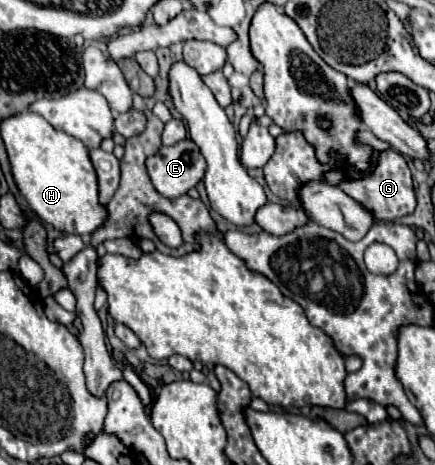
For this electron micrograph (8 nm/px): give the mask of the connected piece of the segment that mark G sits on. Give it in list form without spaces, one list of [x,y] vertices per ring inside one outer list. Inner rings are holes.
[[[384,150],[370,176],[366,176],[362,180],[344,180],[340,184],[340,188],[350,198],[364,204],[364,208],[372,212],[376,222],[392,222],[396,218],[412,214],[416,208],[416,194],[414,194],[414,186],[412,186],[410,168],[408,168],[406,160],[402,158],[402,154],[398,154],[396,150]]]

